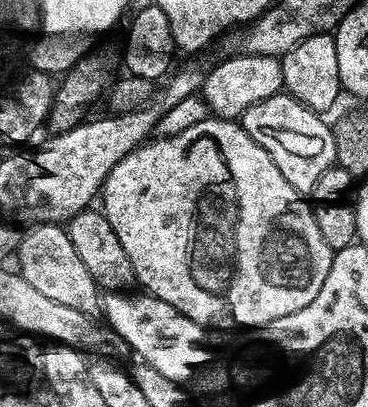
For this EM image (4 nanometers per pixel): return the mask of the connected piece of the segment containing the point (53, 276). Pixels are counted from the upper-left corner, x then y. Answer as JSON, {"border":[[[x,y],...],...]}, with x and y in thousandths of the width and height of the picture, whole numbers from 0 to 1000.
{"border":[[[166,550],[95,553],[73,565],[43,614],[46,631],[46,668],[76,686],[76,695],[87,695],[87,705],[98,705],[98,715],[111,715],[128,735],[247,774],[269,767],[280,735],[272,703],[261,686],[250,686],[239,656],[228,656],[217,627],[207,627],[207,607],[196,607],[196,592]]]}

